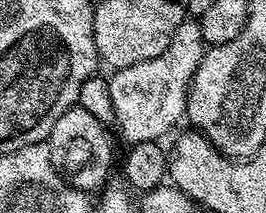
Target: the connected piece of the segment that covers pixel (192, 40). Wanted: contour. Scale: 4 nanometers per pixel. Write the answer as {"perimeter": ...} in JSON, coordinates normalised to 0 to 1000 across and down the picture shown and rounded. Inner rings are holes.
{"perimeter":[[[692,89],[680,127],[650,146],[635,221],[575,277],[500,296],[414,347],[410,446],[425,465],[429,582],[447,587],[447,624],[477,671],[511,681],[549,662],[598,662],[703,526],[703,432],[718,423],[718,376],[756,296],[771,216],[744,94]]]}

